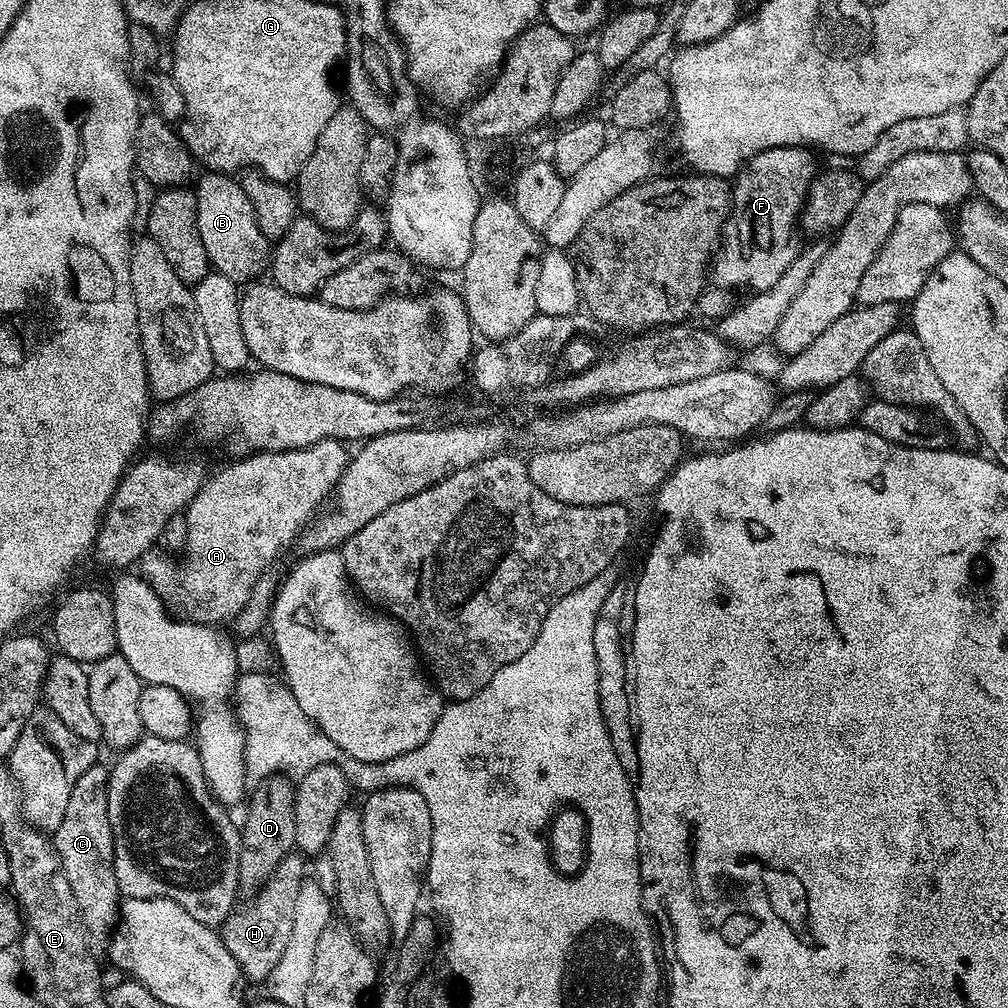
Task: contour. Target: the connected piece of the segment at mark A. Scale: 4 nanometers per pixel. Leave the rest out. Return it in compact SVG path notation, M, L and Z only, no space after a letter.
M322 440L317 444L311 444L305 448L294 448L292 450L282 450L281 452L258 452L237 459L235 462L232 462L236 464L230 465L229 468L222 469L217 476L209 475L204 483L200 485L198 494L188 503L186 509L188 535L182 549L182 555L184 555L184 557L182 557L181 560L175 560L174 557L167 556L167 554L172 555L167 551L164 551L165 553L158 552L158 550L148 551L144 556L140 557L138 561L139 575L160 595L160 599L164 601L165 605L167 605L173 613L179 614L185 620L195 620L200 624L216 626L219 625L219 620L228 619L229 621L231 618L234 618L237 613L242 610L242 606L248 601L250 594L254 590L254 586L258 583L261 576L265 575L265 573L271 569L268 567L271 566L272 559L274 559L291 540L293 543L293 541L299 537L300 533L308 527L313 517L321 511L320 503L322 503L327 496L329 499L329 497L333 495L336 483L339 482L340 476L343 474L344 468L350 459L350 452L347 452L344 448L347 447L345 447L341 441Z

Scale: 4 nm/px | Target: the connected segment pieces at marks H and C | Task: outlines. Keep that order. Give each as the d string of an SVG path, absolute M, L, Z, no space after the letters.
M291 852L280 860L278 866L255 891L255 896L244 906L233 909L226 921L228 936L226 946L231 956L239 966L241 975L247 980L263 983L274 966L278 964L286 945L290 942L293 930L294 904L297 901L298 890L305 879L305 859L296 852Z
M91 764L78 778L78 782L74 782L74 790L70 790L70 802L66 802L66 814L62 814L62 822L54 833L60 870L66 874L66 882L70 882L70 890L80 908L84 927L93 937L102 935L104 931L107 933L117 923L118 905L122 900L112 870L108 768L102 764Z

